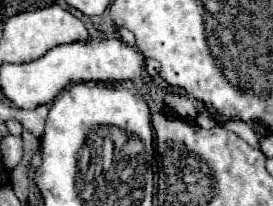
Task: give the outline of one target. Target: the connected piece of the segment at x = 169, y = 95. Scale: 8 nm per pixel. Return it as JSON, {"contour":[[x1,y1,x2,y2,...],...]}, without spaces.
{"contour":[[166,92,164,94,164,104,168,108,172,108,182,118,194,120,198,116,198,102,190,96,182,96,182,94,176,94,176,92]]}

